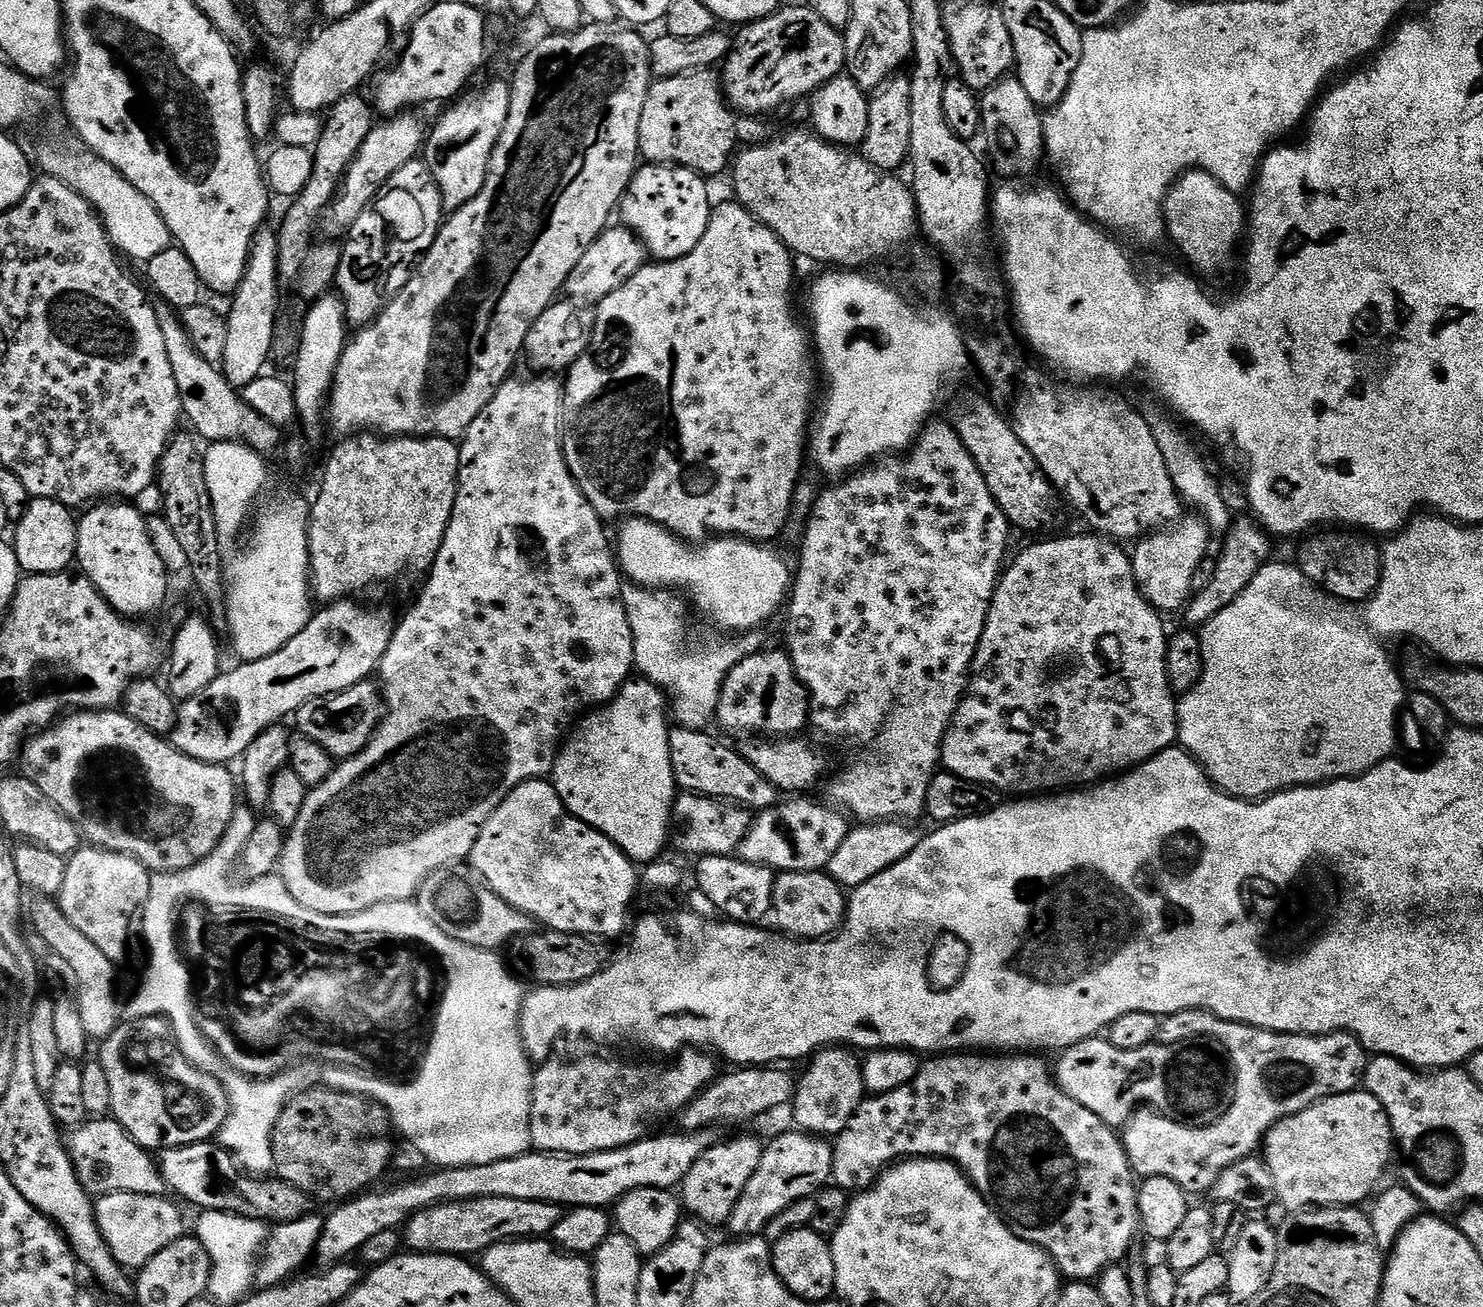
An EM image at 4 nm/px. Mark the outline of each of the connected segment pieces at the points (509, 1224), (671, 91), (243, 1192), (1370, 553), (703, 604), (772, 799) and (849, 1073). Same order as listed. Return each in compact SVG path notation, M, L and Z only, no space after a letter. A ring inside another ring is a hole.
M478 1198L477 1200L459 1200L449 1204L435 1204L426 1210L418 1210L408 1219L402 1228L402 1244L409 1253L421 1256L462 1256L479 1257L490 1246L507 1240L530 1240L547 1237L558 1226L562 1215L559 1204L538 1202L526 1198Z
M715 71L687 72L681 76L665 76L657 79L646 94L646 106L642 106L642 122L638 126L638 142L641 157L649 164L667 164L689 168L705 178L713 178L733 163L738 148L736 138L737 113L724 99L724 89Z
M216 1142L165 1148L159 1153L158 1163L165 1185L171 1191L173 1188L181 1201L189 1200L200 1210L231 1212L234 1216L249 1216L265 1222L294 1220L310 1212L310 1198L302 1190L279 1178L253 1178L245 1174L236 1157Z
M1332 530L1329 536L1313 535L1313 540L1305 539L1300 548L1298 567L1306 579L1322 586L1329 596L1345 602L1363 602L1373 596L1380 585L1382 552L1368 539L1348 530ZM1361 536L1361 537L1360 537ZM1308 540L1308 541L1307 541Z
M628 518L619 525L620 541L615 541L614 555L618 567L633 585L649 590L679 590L712 624L725 628L728 634L743 634L759 629L785 603L794 579L793 569L772 549L759 543L739 538L712 538L693 547L660 524L649 520Z
M673 727L668 733L670 742L670 758L676 779L677 789L686 792L697 792L699 796L708 796L712 800L722 800L730 804L738 804L749 810L763 810L773 808L778 803L778 789L770 783L750 762L744 757L743 751L723 744L716 736L711 736L711 731L697 730L695 728Z
M829 1046L815 1053L807 1064L808 1069L804 1077L799 1077L796 1094L790 1105L792 1116L796 1119L795 1127L821 1138L835 1138L848 1125L854 1110L858 1110L858 1106L866 1099L861 1057L847 1047Z

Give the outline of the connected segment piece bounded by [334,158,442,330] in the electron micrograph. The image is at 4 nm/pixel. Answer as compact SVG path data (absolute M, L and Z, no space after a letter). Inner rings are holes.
M420 158L406 162L362 210L340 248L340 265L334 281L335 287L340 287L338 295L344 301L344 314L353 329L372 323L384 305L410 282L416 265L440 232L440 212L440 191L427 164Z

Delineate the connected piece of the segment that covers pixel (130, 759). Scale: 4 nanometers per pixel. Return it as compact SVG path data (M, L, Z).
M122 710L73 712L65 715L63 718L57 720L55 724L37 731L23 745L22 764L23 760L24 768L22 768L22 774L25 778L33 780L38 786L38 790L42 790L42 794L46 794L46 798L50 798L50 802L54 802L54 806L58 806L58 810L62 810L62 814L66 814L70 818L70 822L74 822L74 826L79 830L81 837L91 847L105 848L111 852L126 854L130 858L134 858L138 862L145 864L149 872L153 874L182 871L188 867L195 866L195 864L207 861L208 857L216 851L218 842L226 834L226 830L232 821L232 816L238 807L238 784L234 779L233 773L231 776L228 773L229 769L225 765L198 762L194 758L182 754L165 737L156 736L150 730L146 730L146 726L134 722L134 718L130 718Z

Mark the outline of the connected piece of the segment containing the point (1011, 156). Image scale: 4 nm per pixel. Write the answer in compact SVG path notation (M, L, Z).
M1005 78L998 81L988 92L983 93L980 100L980 110L982 113L982 128L987 132L1001 132L1004 136L1012 139L1009 148L1000 148L996 152L996 164L1000 167L1000 172L1004 178L1016 178L1012 176L1028 176L1040 164L1040 159L1045 159L1044 150L1044 116L1041 109L1036 107L1034 102L1030 102L1030 94L1022 90L1022 82L1018 78Z

